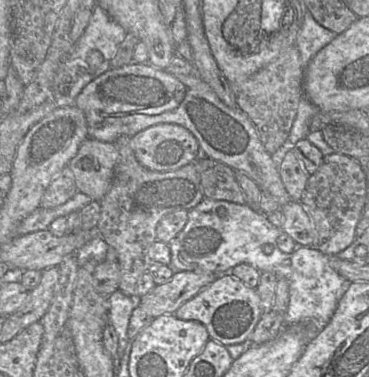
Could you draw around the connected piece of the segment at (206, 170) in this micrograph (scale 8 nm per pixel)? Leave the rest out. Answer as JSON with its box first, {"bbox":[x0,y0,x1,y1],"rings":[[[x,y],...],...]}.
{"bbox":[197,155,246,204],"rings":[[[201,155],[197,160],[206,198],[246,204],[246,196],[236,180],[236,171],[217,160]]]}

